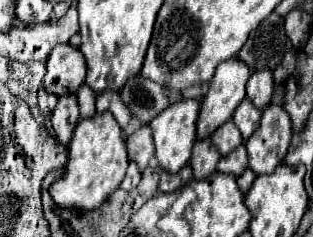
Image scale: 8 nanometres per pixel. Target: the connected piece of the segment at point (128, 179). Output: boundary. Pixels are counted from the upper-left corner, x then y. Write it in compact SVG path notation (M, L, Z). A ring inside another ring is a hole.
M129 162L129 168L127 168L127 176L125 176L125 180L121 182L121 188L123 188L123 190L133 190L133 188L139 184L139 180L141 180L141 172L139 172L137 164Z

